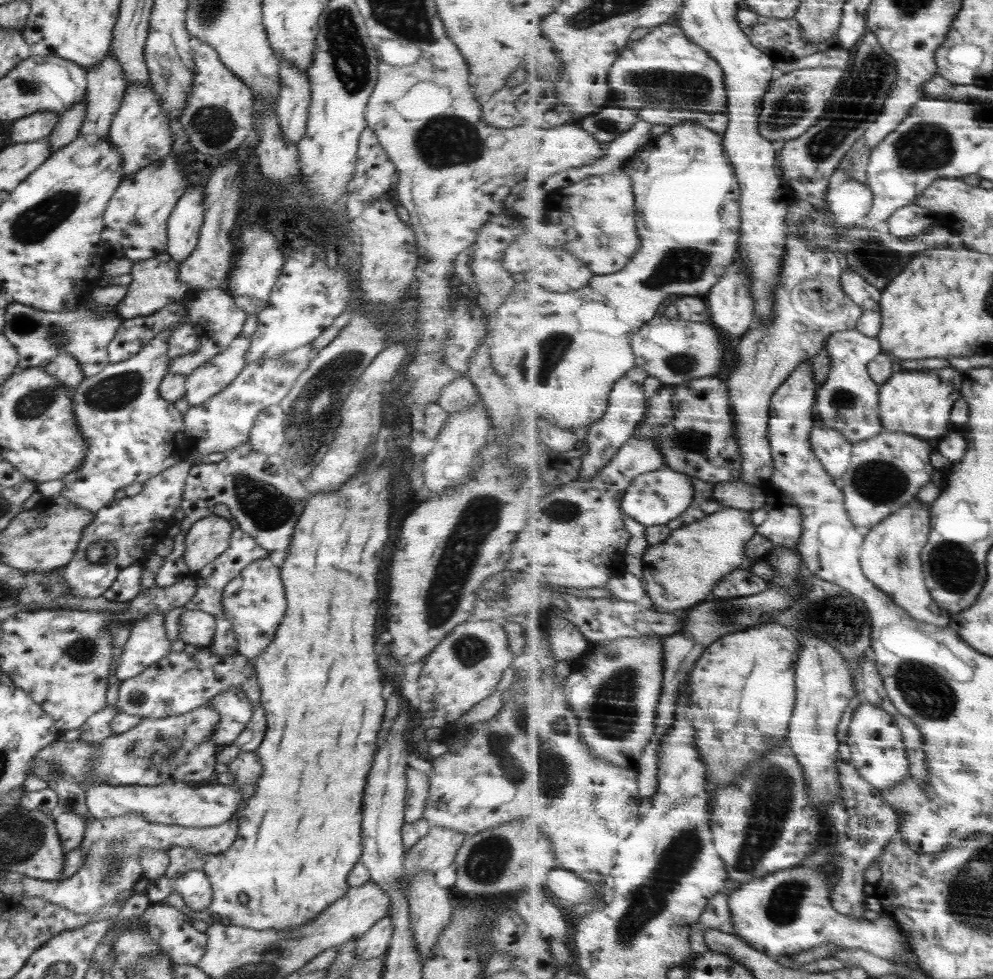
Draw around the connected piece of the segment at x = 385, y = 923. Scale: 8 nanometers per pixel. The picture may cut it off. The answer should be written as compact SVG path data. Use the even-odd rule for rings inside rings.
M390 917L381 918L372 928L369 928L361 937L355 940L354 956L362 960L380 958L390 946L393 926Z

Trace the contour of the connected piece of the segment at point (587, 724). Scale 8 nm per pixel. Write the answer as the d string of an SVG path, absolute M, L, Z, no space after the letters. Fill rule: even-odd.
M662 634L614 639L608 647L593 647L588 658L582 658L582 668L568 673L565 696L581 721L583 739L588 742L590 752L614 766L636 769L641 767L642 756L658 732L658 716L662 694L665 691L665 638ZM654 635L662 639L654 641Z

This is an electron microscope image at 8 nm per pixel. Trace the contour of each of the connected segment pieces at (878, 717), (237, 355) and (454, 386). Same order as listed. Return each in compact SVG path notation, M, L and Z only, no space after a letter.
M863 702L858 713L854 715L847 744L851 748L851 762L858 767L860 774L882 790L897 787L898 783L905 783L906 779L914 777L905 734L893 714L881 706Z
M250 336L236 339L207 364L199 366L187 376L185 398L192 406L205 403L212 395L228 386L247 365L245 356L250 352Z
M461 375L440 391L437 403L450 413L469 408L479 400L481 398L474 383L466 375Z

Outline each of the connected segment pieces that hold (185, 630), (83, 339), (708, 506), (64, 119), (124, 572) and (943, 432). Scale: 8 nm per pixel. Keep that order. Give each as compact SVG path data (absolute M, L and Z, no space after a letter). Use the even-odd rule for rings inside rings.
M181 610L175 615L179 619L178 632L185 644L208 646L215 635L215 619L203 610Z
M12 300L6 309L2 333L18 350L19 368L39 366L42 362L51 362L55 356L64 353L74 356L83 376L89 377L102 372L111 362L108 358L108 346L114 340L122 321L116 311L95 315L82 302L72 310L46 312Z
M692 478L694 487L696 487L696 496L692 506L679 516L676 520L669 523L671 529L678 530L684 527L689 527L691 524L697 523L699 520L705 519L708 516L717 514L717 512L725 511L728 505L721 503L714 495L717 484L713 482L701 481L700 479Z
M83 98L59 114L54 130L48 136L51 152L66 146L78 136L82 121L86 116L86 107L86 99Z
M136 562L123 568L112 583L112 586L104 592L104 598L112 602L127 602L134 598L144 588L141 583L141 570L143 562Z
M955 367L942 370L907 370L894 373L890 380L882 385L881 390L881 415L887 430L897 430L916 435L924 440L938 442L949 435L951 414L957 402L963 398L963 384L965 374Z

